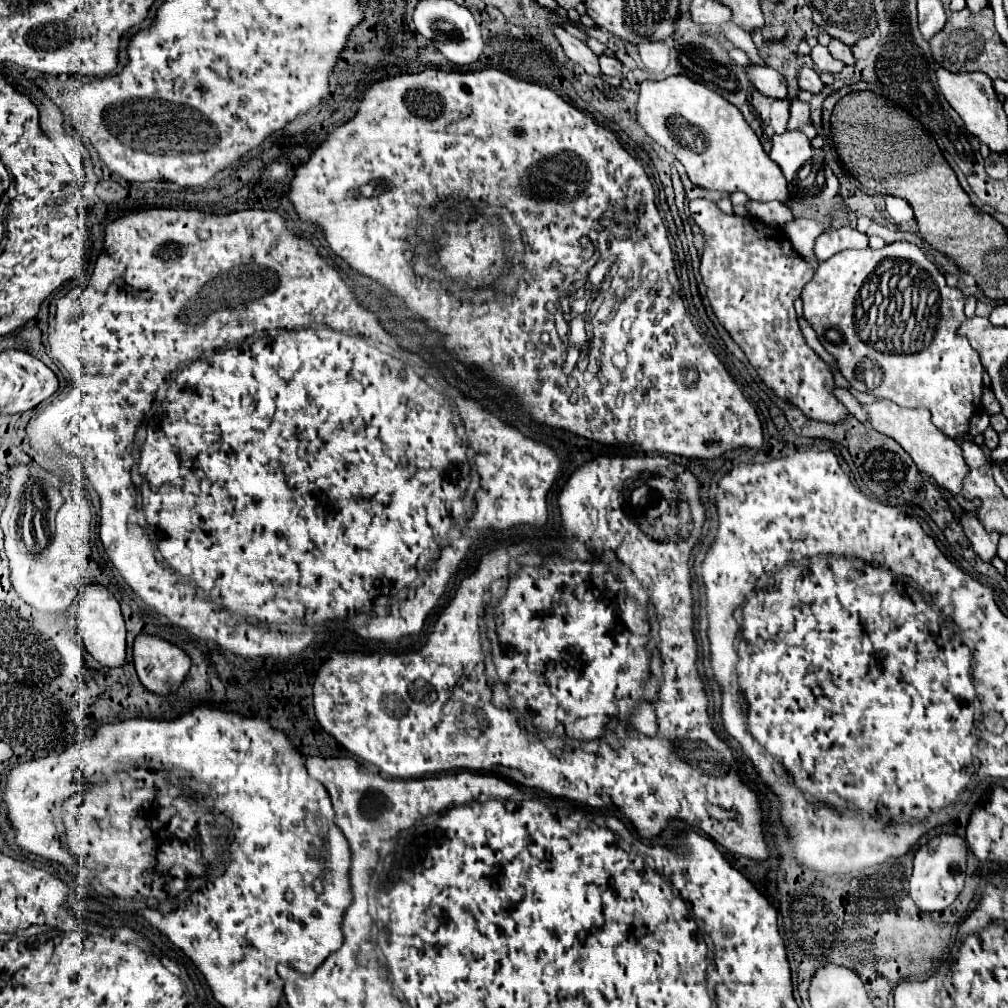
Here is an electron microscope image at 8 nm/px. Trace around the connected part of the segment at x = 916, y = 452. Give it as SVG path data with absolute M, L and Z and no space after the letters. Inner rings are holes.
M878 400L866 408L870 412L872 428L886 434L888 438L894 438L910 454L910 458L914 460L918 470L930 474L942 488L950 490L952 494L962 492L962 480L968 474L968 466L966 466L966 460L962 458L960 442L946 438L946 434L942 434L932 424L928 410L924 410L924 408L914 408L914 410L902 408L890 400Z

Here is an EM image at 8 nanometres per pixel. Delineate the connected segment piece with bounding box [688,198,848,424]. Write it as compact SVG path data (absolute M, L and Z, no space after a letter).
M692 200L688 204L690 218L704 234L704 252L700 258L700 274L706 286L706 296L710 306L718 318L718 322L726 328L732 340L742 348L748 362L758 372L760 380L782 400L788 400L796 408L800 408L808 418L818 422L836 424L846 420L848 410L844 404L834 396L834 376L830 368L822 362L822 358L806 344L802 338L798 318L794 312L794 300L800 296L802 288L812 280L814 270L808 262L792 248L786 232L776 226L768 226L762 220L746 214L724 214L718 206L710 200Z

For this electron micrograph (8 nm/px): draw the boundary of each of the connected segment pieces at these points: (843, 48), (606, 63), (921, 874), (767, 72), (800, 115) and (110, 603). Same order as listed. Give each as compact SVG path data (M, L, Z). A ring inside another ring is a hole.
M832 38L830 44L828 44L828 50L830 50L830 54L832 54L836 60L840 60L840 62L844 62L844 64L854 64L852 50L850 50L846 44L842 44L840 40Z
M600 56L600 68L606 76L618 76L622 72L622 64L610 56Z
M938 834L916 850L914 872L910 878L910 896L920 910L938 912L956 900L966 878L966 858L968 846L958 834Z
M748 66L746 72L748 72L748 80L764 96L780 98L780 100L786 98L786 94L788 94L786 78L780 72L776 72L774 68L768 68L768 66ZM778 76L780 76L780 80L778 80Z
M792 100L788 130L802 130L810 140L816 136L814 124L812 124L812 120L810 120L810 106L808 106L806 102L802 102L802 100Z
M88 582L76 600L76 622L80 636L84 640L84 646L92 658L96 658L104 666L120 666L126 658L126 628L124 628L124 618L118 600L114 594L98 584L98 582Z

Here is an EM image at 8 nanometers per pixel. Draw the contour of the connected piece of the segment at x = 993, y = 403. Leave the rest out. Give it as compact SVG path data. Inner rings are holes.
M986 388L986 390L984 390L984 394L982 394L982 408L984 408L988 414L998 414L998 412L1000 412L1000 402L994 398L992 388Z

